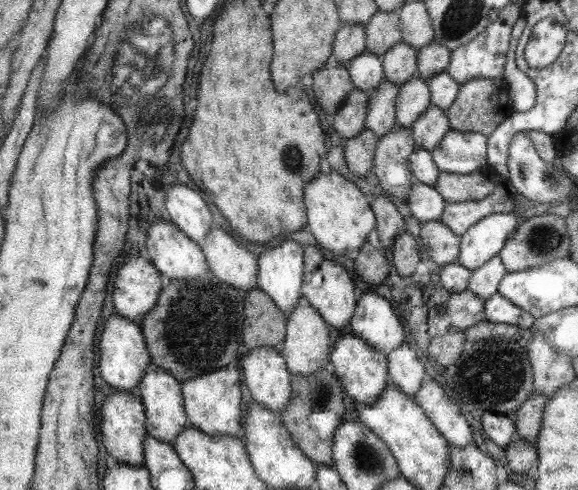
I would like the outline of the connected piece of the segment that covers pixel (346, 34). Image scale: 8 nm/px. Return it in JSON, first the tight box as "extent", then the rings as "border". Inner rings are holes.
{"extent":[334,24,365,67],"border":[[[344,24],[340,31],[336,32],[334,39],[334,62],[348,67],[350,60],[365,51],[365,35],[360,24]]]}

